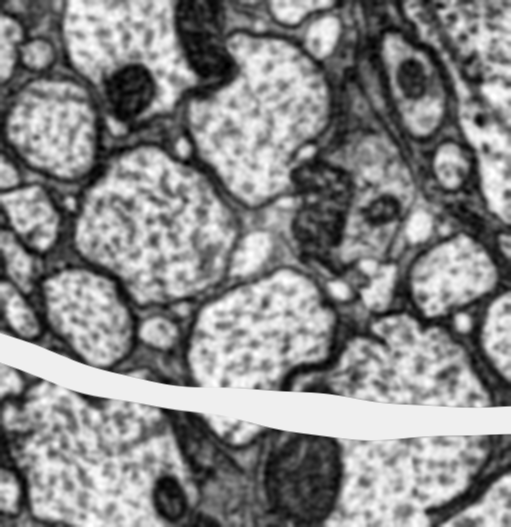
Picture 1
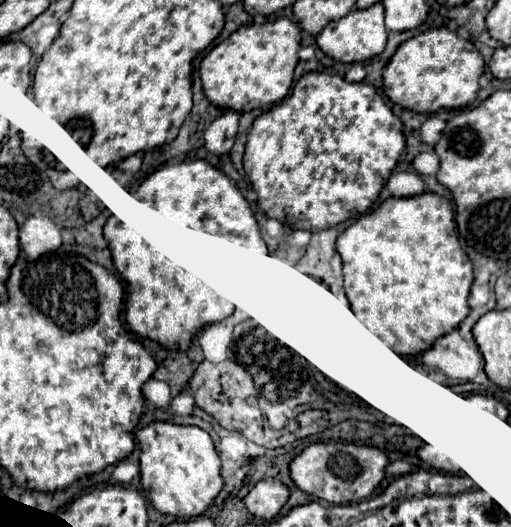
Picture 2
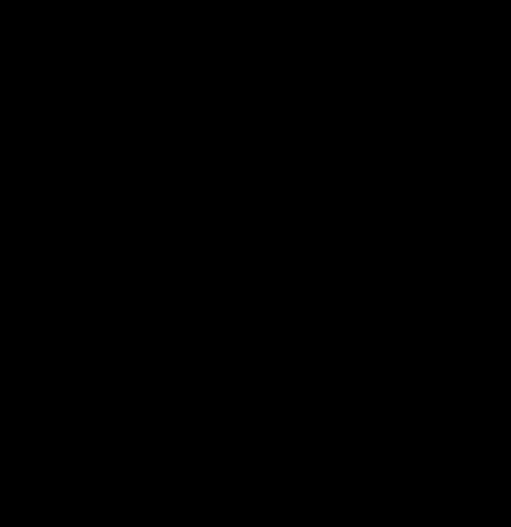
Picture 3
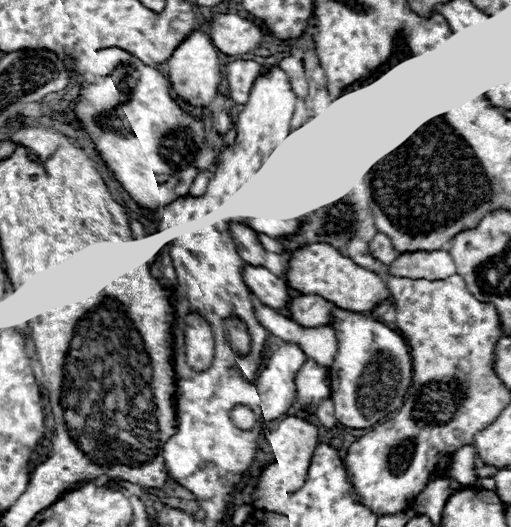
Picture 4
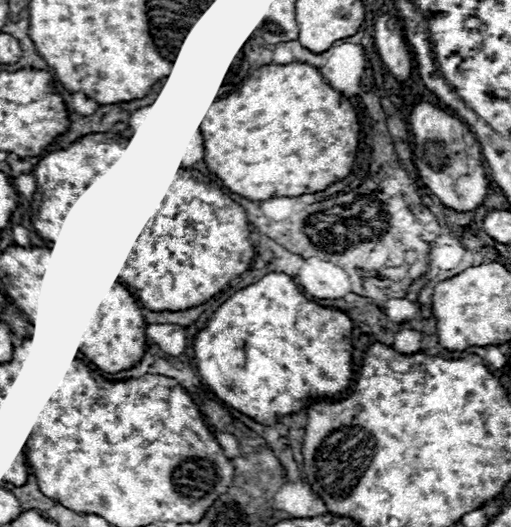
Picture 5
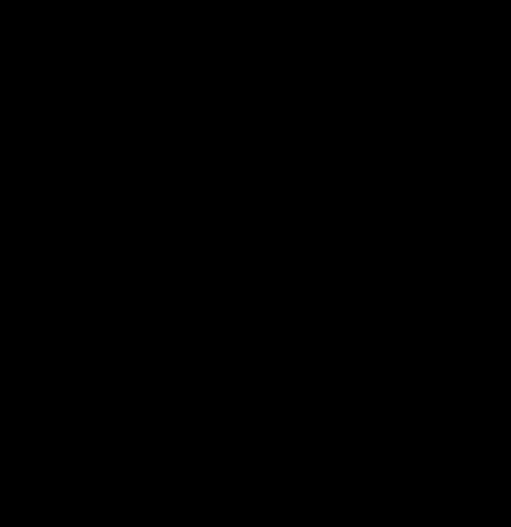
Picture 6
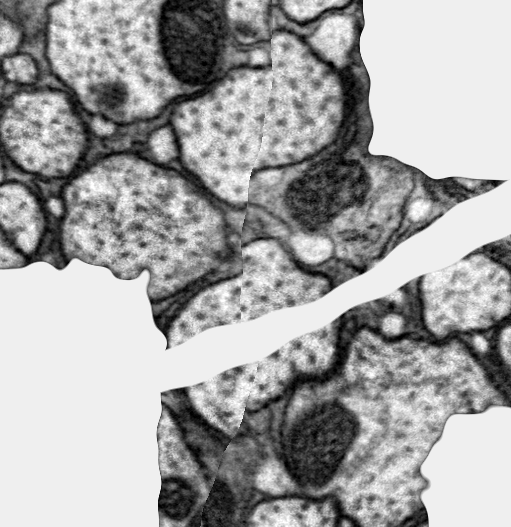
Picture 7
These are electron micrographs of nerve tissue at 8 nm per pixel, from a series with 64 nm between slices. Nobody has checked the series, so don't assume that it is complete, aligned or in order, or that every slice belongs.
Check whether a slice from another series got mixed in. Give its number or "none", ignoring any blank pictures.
4

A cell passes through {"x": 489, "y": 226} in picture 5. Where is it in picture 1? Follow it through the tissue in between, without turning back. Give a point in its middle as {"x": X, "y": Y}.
{"x": 452, "y": 168}

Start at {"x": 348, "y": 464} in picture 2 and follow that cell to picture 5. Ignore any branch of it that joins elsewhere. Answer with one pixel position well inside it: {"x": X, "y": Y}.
{"x": 449, "y": 158}

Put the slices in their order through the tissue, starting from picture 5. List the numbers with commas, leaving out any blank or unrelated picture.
5, 7, 2, 1

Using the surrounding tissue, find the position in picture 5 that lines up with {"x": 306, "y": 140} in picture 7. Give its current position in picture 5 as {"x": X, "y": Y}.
{"x": 319, "y": 170}

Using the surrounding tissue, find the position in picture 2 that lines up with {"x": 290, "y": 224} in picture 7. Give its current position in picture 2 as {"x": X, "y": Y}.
{"x": 245, "y": 325}

